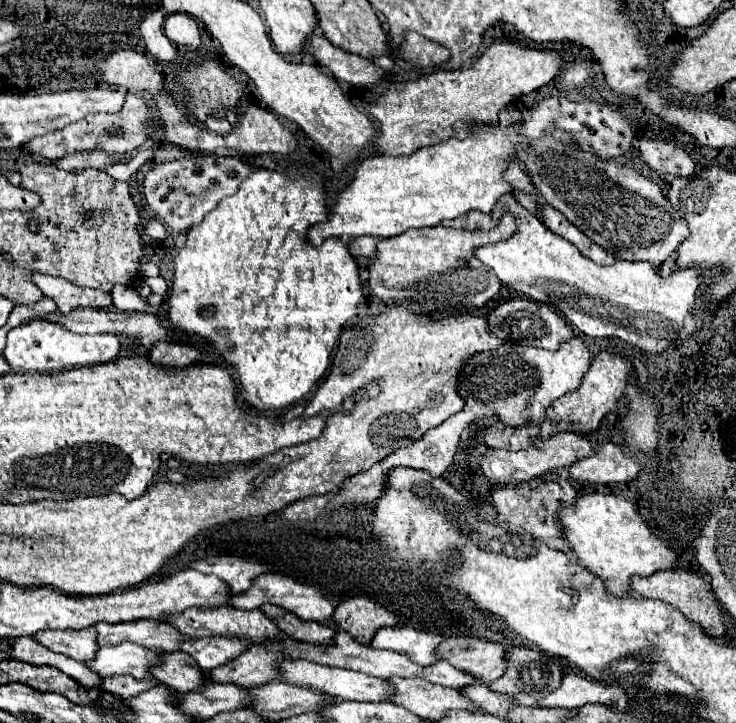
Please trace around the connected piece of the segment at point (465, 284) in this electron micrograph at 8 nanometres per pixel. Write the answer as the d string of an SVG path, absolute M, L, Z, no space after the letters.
M505 213L495 229L489 231L461 231L451 227L423 227L411 229L403 235L383 239L377 245L377 257L369 265L369 287L381 301L417 303L427 313L435 313L449 307L483 307L493 299L503 283L487 265L477 261L477 247L507 241L517 233L517 221L513 213Z

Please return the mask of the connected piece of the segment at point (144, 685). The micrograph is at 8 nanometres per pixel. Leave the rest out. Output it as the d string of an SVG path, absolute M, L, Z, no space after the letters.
M101 677L101 687L119 695L119 697L137 697L143 691L159 685L159 681L135 681L133 677Z

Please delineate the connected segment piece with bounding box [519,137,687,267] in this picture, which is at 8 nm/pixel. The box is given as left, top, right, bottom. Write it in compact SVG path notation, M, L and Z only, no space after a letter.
M541 137L539 141L531 143L531 149L529 149L527 153L519 153L519 159L521 159L523 167L527 169L527 173L531 175L531 179L535 181L535 187L541 191L541 197L543 197L553 209L557 209L559 213L563 213L575 227L579 227L591 241L595 241L597 245L603 245L603 249L607 249L609 253L613 253L613 255L619 257L619 259L627 259L627 261L649 261L651 265L659 267L659 265L683 243L683 239L687 237L687 225L685 225L683 217L681 217L681 215L669 215L671 203L667 201L667 197L661 195L661 187L659 187L657 183L653 183L653 181L641 177L635 169L627 169L625 165L619 165L619 163L615 163L615 161L601 161L599 157L593 157L593 155L589 155L589 153L581 153L575 145L561 145L561 143L555 143L553 137Z

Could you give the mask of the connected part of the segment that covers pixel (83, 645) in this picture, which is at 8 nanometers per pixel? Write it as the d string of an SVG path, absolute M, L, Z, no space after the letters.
M95 627L81 631L43 631L39 633L39 643L55 653L63 653L81 663L95 659L99 651Z

